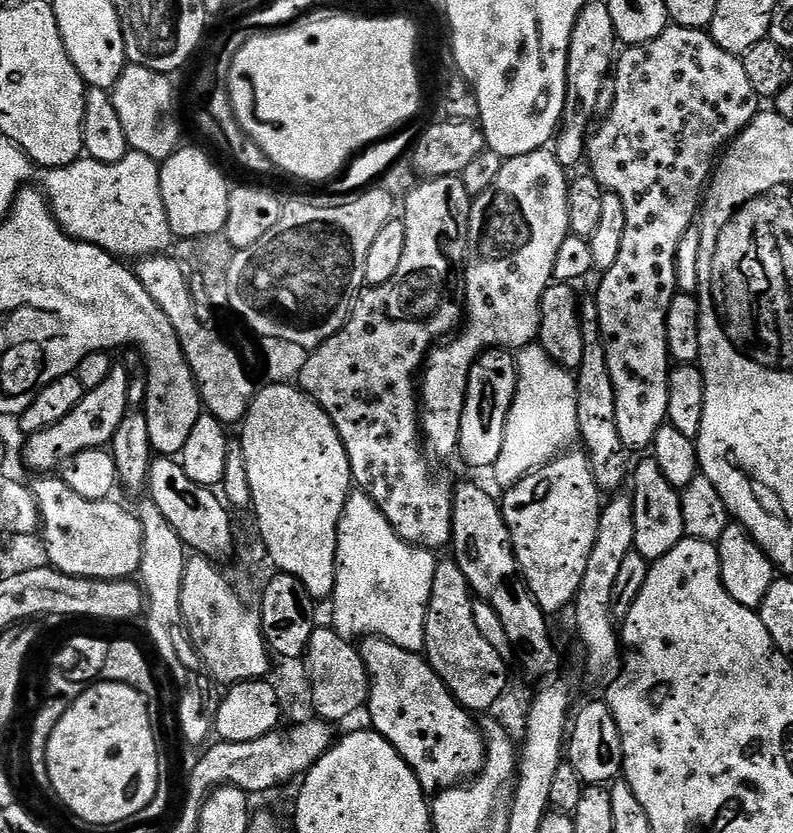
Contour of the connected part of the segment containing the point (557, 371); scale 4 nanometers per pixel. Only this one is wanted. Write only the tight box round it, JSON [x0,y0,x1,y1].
[490,342,578,490]

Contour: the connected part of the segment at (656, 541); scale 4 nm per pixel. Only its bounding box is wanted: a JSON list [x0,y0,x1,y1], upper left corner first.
[630,458,685,562]

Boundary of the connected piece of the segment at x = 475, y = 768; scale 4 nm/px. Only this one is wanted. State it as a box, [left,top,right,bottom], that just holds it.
[358,636,486,793]

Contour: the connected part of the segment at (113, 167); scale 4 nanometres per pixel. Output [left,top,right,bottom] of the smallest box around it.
[42,150,174,262]

